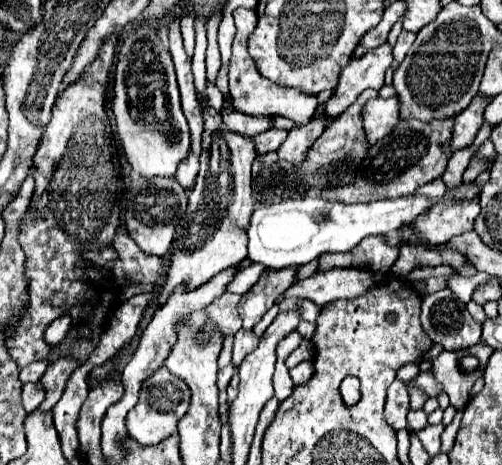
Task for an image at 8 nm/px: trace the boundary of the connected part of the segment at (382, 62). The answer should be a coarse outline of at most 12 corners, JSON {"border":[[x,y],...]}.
{"border":[[388,43],[340,73],[326,117],[344,113],[364,89],[380,89],[392,65]]}

